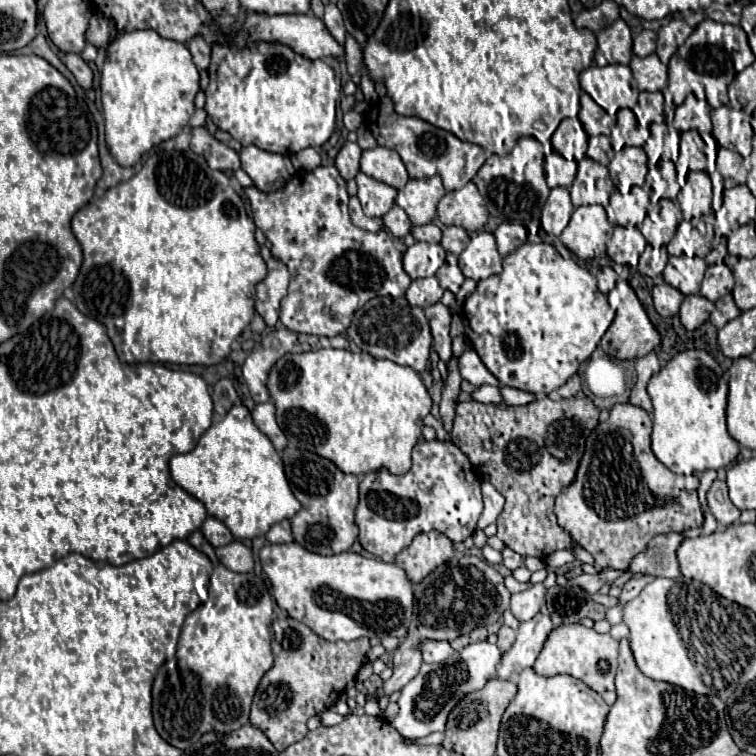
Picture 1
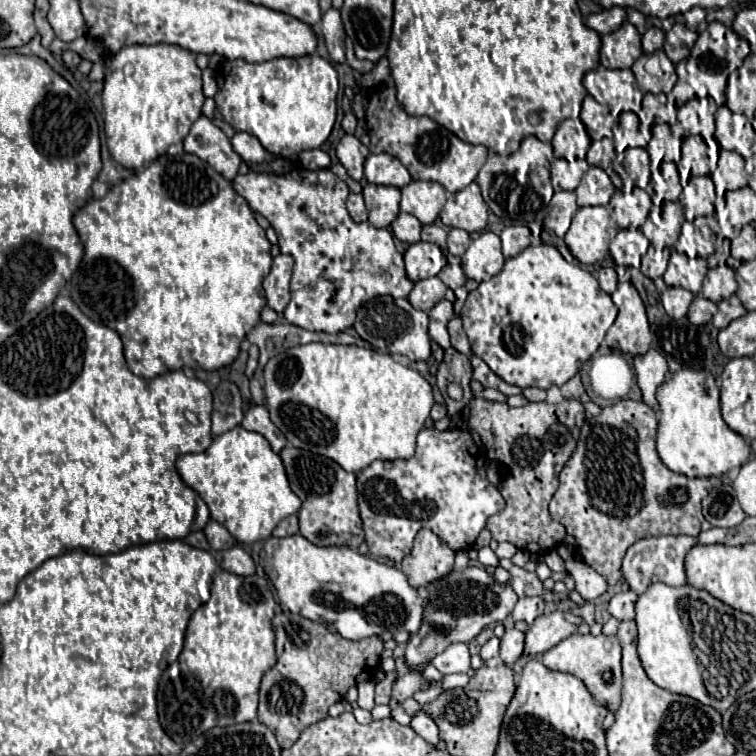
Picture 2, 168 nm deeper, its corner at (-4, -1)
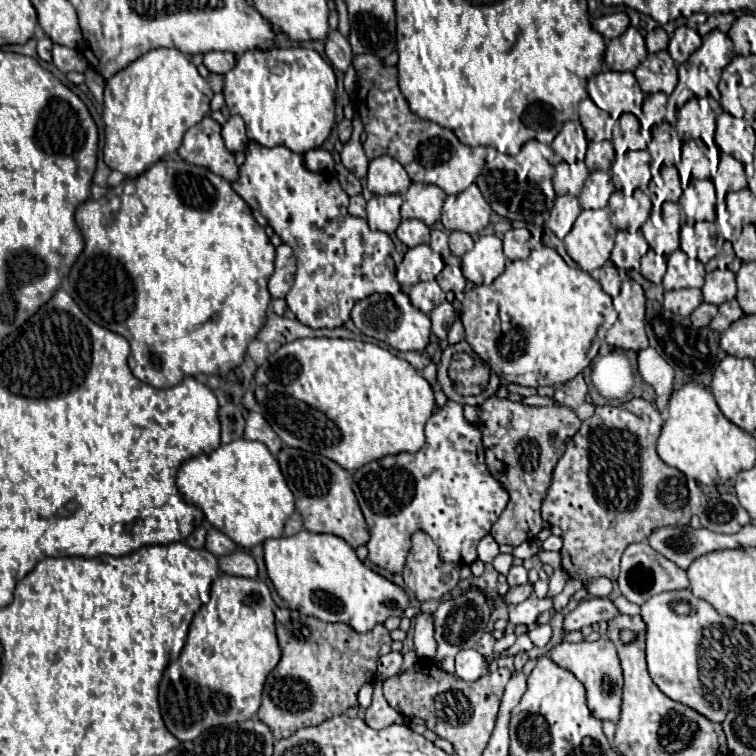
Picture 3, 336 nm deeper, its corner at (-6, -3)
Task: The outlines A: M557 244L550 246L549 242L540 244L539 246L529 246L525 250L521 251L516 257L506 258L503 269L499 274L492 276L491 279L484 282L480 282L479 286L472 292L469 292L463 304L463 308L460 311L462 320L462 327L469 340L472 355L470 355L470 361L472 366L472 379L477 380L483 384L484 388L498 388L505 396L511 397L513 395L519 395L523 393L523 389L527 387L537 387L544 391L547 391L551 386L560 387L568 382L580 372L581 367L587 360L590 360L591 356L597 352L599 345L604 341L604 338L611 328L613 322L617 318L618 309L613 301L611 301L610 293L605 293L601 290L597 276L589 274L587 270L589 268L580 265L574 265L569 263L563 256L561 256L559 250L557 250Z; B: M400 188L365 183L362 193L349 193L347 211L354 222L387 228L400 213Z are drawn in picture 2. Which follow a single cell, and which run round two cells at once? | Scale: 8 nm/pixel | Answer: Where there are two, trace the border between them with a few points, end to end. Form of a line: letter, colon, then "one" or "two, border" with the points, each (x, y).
A: two, border (472, 355), (476, 355), (492, 371), (508, 383), (518, 385), (522, 389)
B: two, border (362, 193), (367, 212), (367, 221)

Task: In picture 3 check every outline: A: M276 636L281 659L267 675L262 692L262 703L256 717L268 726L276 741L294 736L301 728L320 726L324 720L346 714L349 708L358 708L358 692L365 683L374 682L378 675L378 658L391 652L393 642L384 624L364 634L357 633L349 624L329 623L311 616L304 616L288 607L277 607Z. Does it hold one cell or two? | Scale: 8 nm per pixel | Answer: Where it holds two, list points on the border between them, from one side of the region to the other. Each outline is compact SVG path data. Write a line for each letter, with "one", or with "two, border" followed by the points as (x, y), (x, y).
A: one

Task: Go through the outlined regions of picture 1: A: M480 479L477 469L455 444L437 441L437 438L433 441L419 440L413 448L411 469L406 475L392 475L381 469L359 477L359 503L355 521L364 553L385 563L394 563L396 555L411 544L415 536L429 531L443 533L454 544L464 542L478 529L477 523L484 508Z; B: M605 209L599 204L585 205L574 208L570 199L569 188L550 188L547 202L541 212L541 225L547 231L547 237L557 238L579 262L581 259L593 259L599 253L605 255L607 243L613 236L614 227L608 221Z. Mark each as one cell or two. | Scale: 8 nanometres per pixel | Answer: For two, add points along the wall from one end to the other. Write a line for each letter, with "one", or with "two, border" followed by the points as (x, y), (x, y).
A: one
B: two, border (574, 208), (568, 223), (555, 237)

